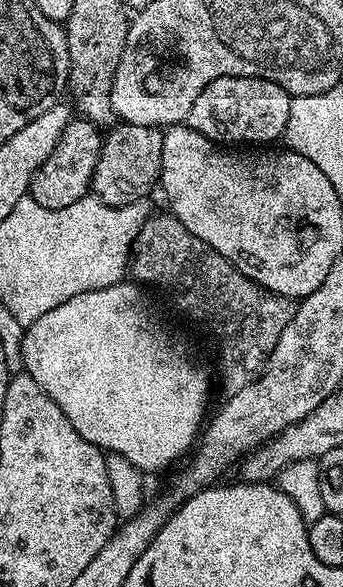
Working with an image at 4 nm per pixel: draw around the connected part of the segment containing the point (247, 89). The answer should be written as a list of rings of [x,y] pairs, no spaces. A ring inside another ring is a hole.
[[[219,77],[195,97],[187,125],[212,143],[222,145],[273,145],[285,134],[291,96],[275,81],[259,77]]]

